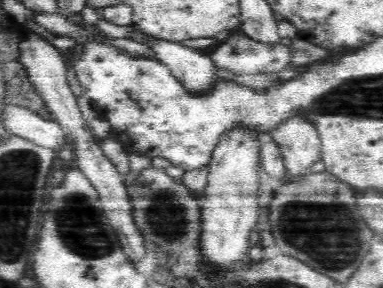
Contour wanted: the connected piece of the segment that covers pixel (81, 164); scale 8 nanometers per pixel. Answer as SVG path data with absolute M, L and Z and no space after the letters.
M26 24L21 25L18 40L18 55L16 59L24 67L28 77L28 83L32 85L34 91L40 95L47 109L52 115L52 121L61 125L69 136L69 144L73 149L73 155L76 155L76 167L83 173L98 192L101 201L102 210L108 224L114 229L114 234L119 239L122 249L126 255L130 255L132 262L137 262L146 253L142 235L138 234L132 220L130 200L126 195L125 182L123 176L116 170L116 167L108 160L108 157L102 151L98 136L96 136L86 119L78 108L77 97L74 96L70 85L68 84L68 75L66 74L65 58L61 50L53 46L50 40L40 37L34 31L28 30Z

